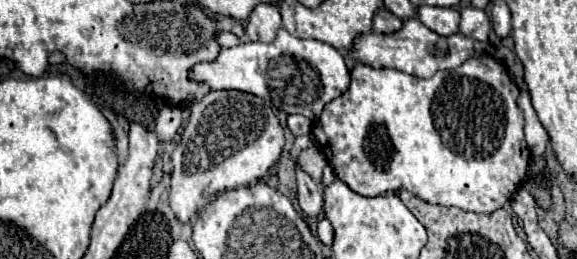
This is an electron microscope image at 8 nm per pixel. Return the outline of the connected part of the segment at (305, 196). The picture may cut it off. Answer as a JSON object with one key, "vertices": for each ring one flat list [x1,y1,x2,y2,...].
{"vertices":[[296,168,296,180,298,180,298,202,302,208,302,214,306,218,318,216,318,212,322,210,322,186,316,184,300,168]]}

